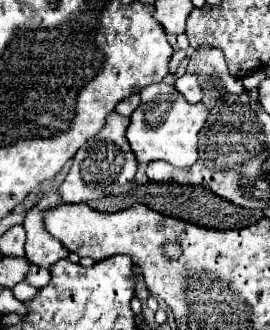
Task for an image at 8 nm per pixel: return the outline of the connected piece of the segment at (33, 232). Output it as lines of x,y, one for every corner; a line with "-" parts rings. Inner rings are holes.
57,189
55,191
47,191
39,199
39,203
27,213
27,217
23,221
23,227
27,231
25,251
27,251
27,259
33,265
51,267
55,261
65,259
69,255
69,251
55,237
51,237
47,233
45,223
43,223
43,213
47,209
59,207
61,203
63,203
63,199
61,199
61,193

